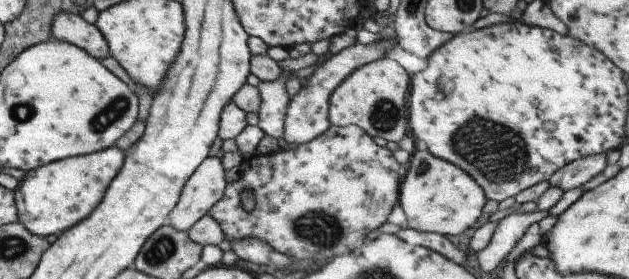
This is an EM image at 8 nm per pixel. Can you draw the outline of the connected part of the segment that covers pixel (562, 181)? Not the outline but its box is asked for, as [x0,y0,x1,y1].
[547,153,605,192]

